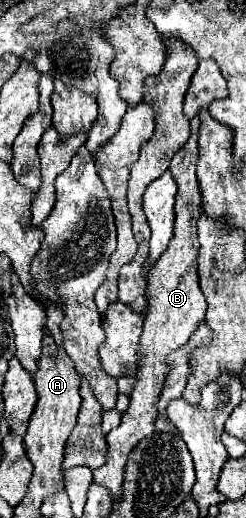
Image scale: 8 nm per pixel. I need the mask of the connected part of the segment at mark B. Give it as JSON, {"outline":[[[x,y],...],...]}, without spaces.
{"outline":[[[199,117],[191,121],[191,137],[173,155],[169,171],[173,173],[173,179],[177,181],[177,197],[175,197],[175,233],[173,239],[169,241],[167,251],[159,257],[159,261],[153,265],[153,269],[147,275],[147,309],[145,309],[145,321],[143,321],[143,335],[141,335],[141,363],[137,363],[137,373],[135,373],[135,385],[131,391],[131,405],[123,413],[121,425],[113,429],[107,435],[107,461],[99,469],[93,471],[93,477],[99,485],[105,485],[115,497],[121,493],[121,483],[123,483],[123,471],[125,471],[125,461],[133,447],[143,439],[155,433],[155,419],[157,419],[157,401],[159,393],[165,383],[165,373],[167,373],[167,355],[181,345],[189,341],[193,331],[197,329],[197,323],[205,319],[205,309],[207,301],[201,293],[199,279],[197,279],[197,251],[199,251],[199,241],[197,241],[197,219],[201,217],[201,189],[197,183],[195,175],[195,163],[199,157],[197,149],[197,135],[199,135]]]}

